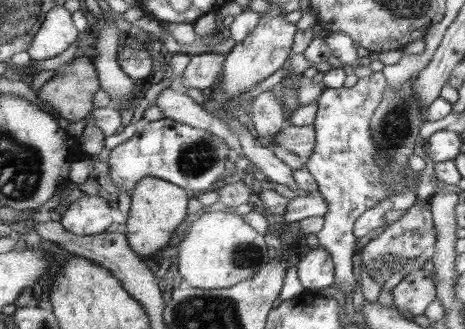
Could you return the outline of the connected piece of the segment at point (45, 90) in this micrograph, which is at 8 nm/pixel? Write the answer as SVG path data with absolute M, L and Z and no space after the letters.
M78 54L74 60L55 72L53 78L45 82L35 93L39 99L47 101L58 115L71 123L77 123L93 111L93 96L100 87L100 79L94 63L90 58Z

